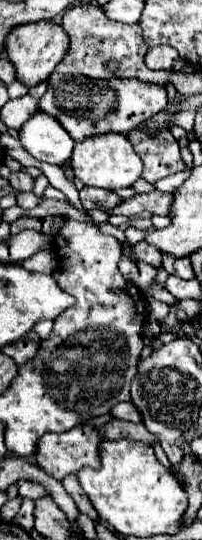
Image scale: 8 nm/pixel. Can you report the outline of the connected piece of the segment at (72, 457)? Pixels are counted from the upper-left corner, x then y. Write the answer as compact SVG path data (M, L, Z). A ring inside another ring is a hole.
M75 426L63 434L45 434L37 442L37 466L59 482L81 468L99 468L99 432L93 426Z

